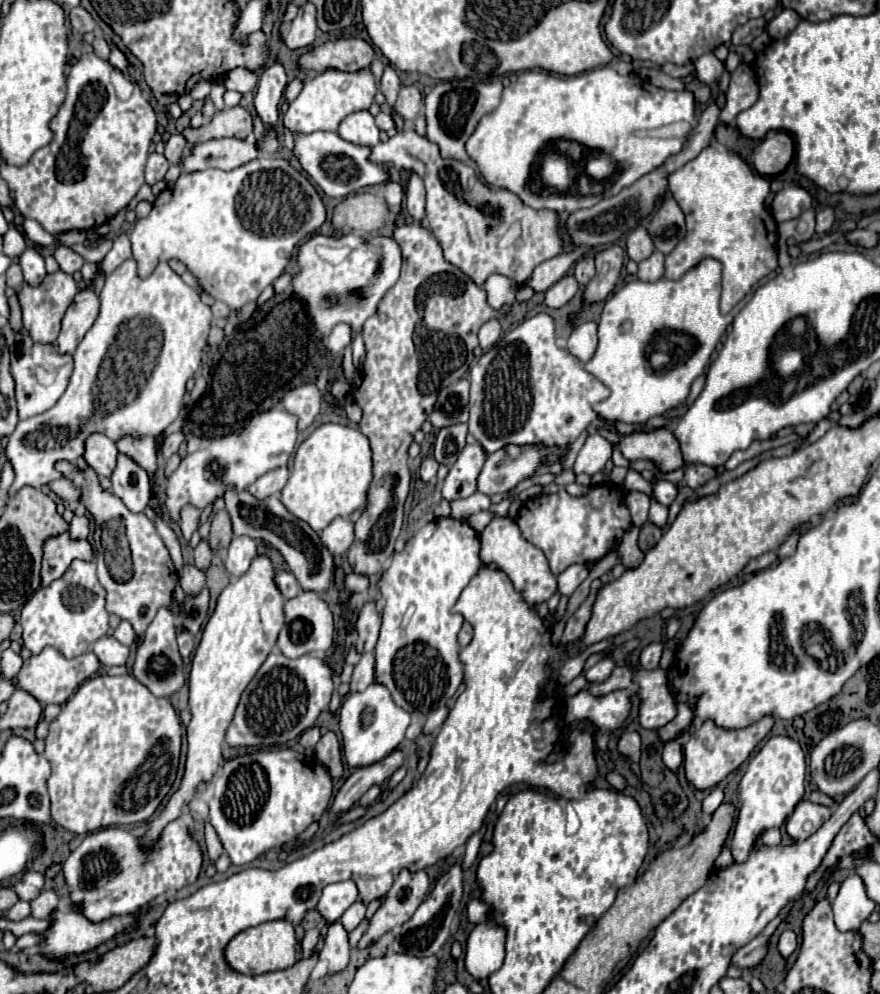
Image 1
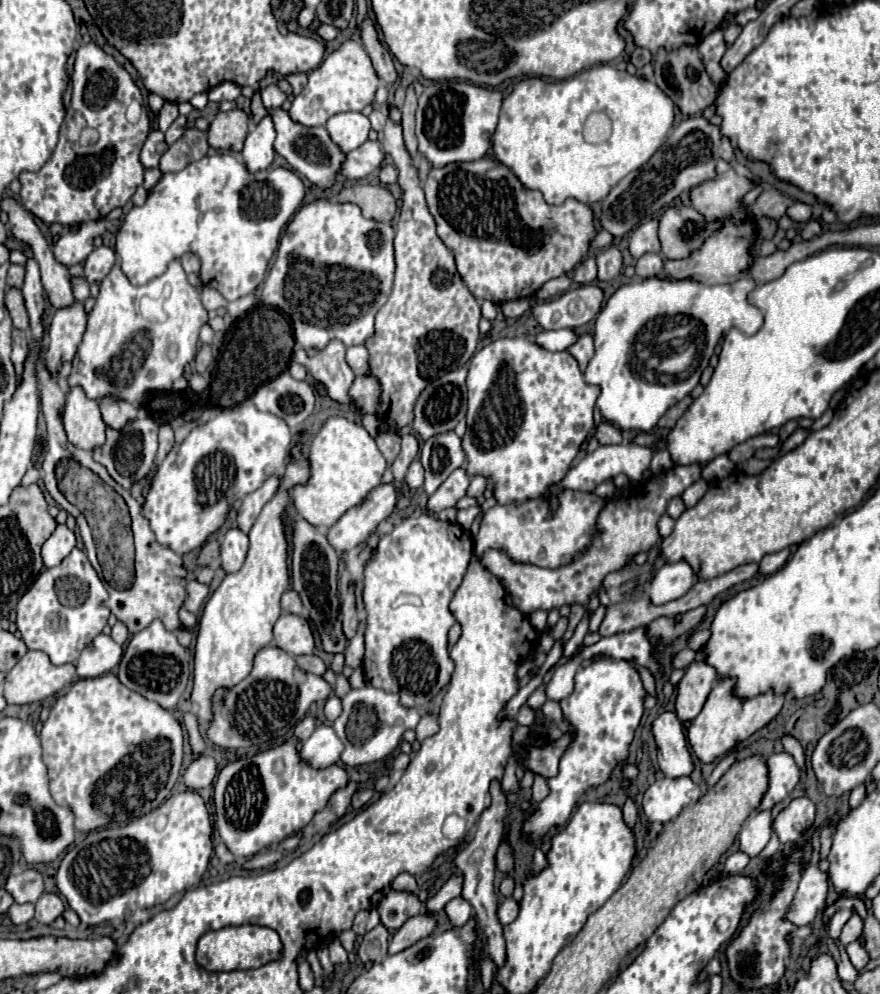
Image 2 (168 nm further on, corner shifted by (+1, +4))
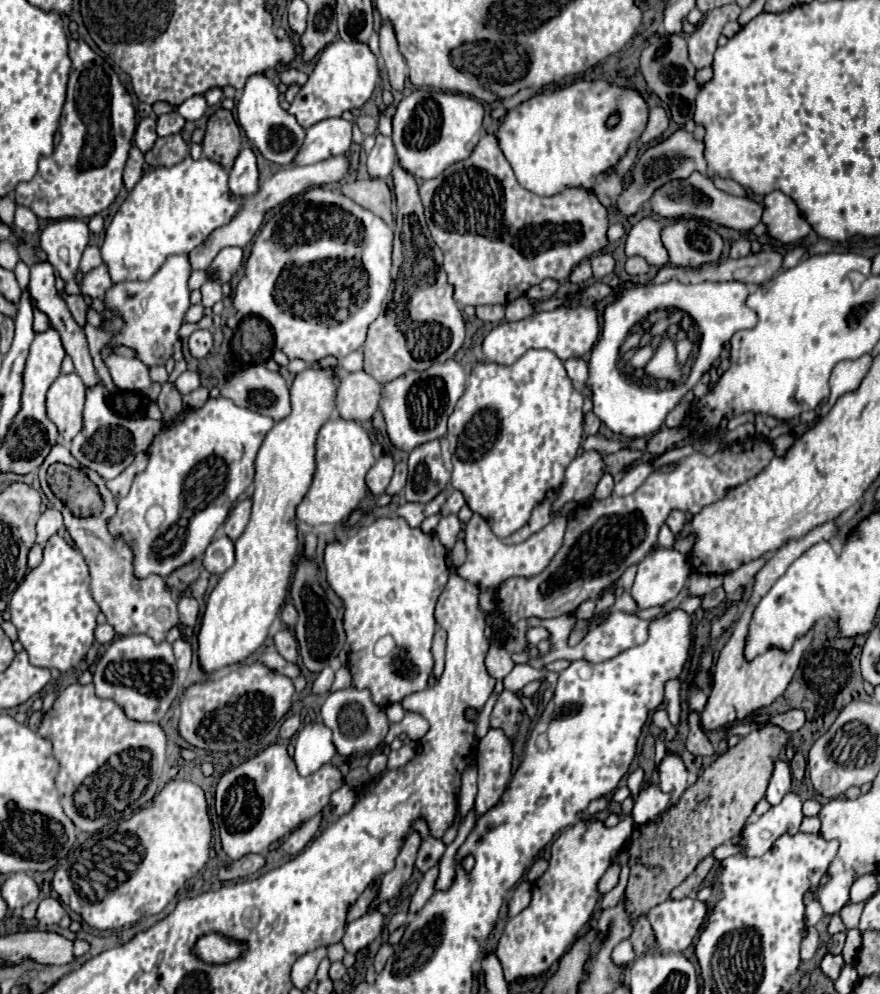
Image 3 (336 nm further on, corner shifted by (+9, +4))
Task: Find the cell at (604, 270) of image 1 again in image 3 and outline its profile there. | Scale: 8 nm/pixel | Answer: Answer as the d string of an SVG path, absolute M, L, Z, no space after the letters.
M600 252L600 254L592 256L590 264L592 264L596 280L602 280L604 276L608 276L614 270L614 258L608 252Z

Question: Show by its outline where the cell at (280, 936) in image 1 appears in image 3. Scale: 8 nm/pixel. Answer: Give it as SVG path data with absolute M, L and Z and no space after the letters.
M210 932L198 938L192 952L196 958L204 960L206 964L228 964L238 960L248 950L246 942L228 938L218 932Z

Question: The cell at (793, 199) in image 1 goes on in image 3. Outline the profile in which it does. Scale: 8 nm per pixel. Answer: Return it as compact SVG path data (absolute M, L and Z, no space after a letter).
M694 172L688 180L674 180L672 184L664 184L664 188L660 188L660 192L656 192L656 196L652 196L652 200L648 204L662 218L700 216L700 218L708 218L712 222L724 224L738 232L754 228L762 220L762 214L764 214L764 204L754 202L752 198L730 196L730 194L714 188L710 178L706 178L698 172Z

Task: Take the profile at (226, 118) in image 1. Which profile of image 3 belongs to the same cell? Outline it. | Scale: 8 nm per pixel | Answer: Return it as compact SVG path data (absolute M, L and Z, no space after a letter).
M220 108L208 118L202 148L204 148L204 156L216 160L226 170L232 168L234 158L242 148L242 136L230 110Z

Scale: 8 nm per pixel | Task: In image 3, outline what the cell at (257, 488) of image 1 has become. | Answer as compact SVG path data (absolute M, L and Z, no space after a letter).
M252 498L240 500L240 502L230 510L230 514L228 514L228 518L226 518L222 530L224 530L232 540L236 540L236 538L244 532L246 524L248 524L248 520L250 520L250 510L252 510Z

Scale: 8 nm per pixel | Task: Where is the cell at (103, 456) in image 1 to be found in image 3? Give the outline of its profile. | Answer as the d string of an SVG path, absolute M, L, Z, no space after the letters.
M60 374L48 390L46 396L48 418L56 424L66 444L70 444L70 440L84 426L84 418L82 418L84 402L86 402L86 388L80 376L76 374L68 374L68 376Z

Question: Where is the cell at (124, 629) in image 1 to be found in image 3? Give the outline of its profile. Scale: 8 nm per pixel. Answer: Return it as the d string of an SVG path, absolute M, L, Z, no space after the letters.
M102 624L96 628L96 642L98 644L110 644L114 640L114 636L116 636L116 632L110 624Z

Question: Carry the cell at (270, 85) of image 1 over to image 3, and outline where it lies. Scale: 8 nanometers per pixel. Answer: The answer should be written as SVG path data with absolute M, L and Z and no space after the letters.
M246 146L240 150L240 154L230 170L228 186L234 194L240 194L240 196L252 196L260 188L256 154L254 154L252 146Z

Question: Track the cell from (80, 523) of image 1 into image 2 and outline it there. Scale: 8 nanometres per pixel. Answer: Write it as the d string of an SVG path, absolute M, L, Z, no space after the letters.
M66 524L58 526L52 536L44 542L42 546L42 562L46 564L46 568L52 568L56 564L60 564L60 560L64 556L68 556L68 552L76 546L76 536L72 530L66 528Z

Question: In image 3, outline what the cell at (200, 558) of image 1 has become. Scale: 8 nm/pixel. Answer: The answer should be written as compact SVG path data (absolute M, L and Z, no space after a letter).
M202 574L192 586L190 586L190 594L192 596L196 596L198 600L202 600L202 596L204 596L204 592L206 592L206 588L208 588L208 574Z

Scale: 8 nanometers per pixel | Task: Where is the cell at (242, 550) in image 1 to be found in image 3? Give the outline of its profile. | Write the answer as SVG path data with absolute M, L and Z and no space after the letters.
M220 534L216 536L204 552L204 568L210 574L224 574L234 564L234 542Z

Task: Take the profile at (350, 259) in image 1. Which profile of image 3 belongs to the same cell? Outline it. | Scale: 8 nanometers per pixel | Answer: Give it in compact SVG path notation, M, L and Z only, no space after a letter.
M312 188L282 204L280 212L256 234L244 276L234 288L234 306L240 316L264 318L272 326L276 348L290 360L302 358L310 364L328 354L344 358L364 344L370 322L382 312L382 302L392 282L392 236L392 228L382 218L364 210L342 192Z

